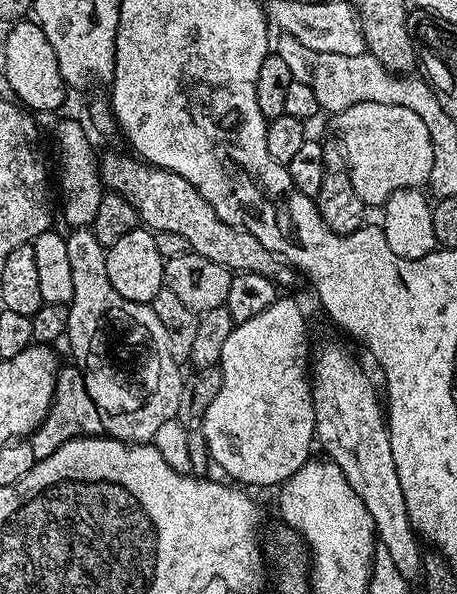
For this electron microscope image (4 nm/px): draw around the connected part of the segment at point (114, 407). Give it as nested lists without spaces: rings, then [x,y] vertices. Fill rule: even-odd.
[[[73,229],[65,235],[67,254],[71,260],[71,285],[73,300],[67,304],[69,320],[65,326],[69,347],[73,350],[72,362],[83,373],[87,393],[99,409],[101,430],[108,438],[118,439],[121,443],[148,444],[155,437],[159,425],[176,418],[179,409],[179,397],[183,384],[182,368],[167,350],[167,333],[155,317],[152,306],[148,303],[127,301],[111,285],[107,277],[106,248],[89,229]]]

